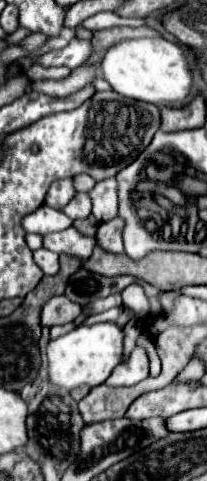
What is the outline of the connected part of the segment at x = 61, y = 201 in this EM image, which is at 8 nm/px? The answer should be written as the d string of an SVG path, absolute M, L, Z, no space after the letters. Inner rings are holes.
M60 179L50 185L46 195L46 205L52 209L64 209L72 197L74 197L72 179Z

